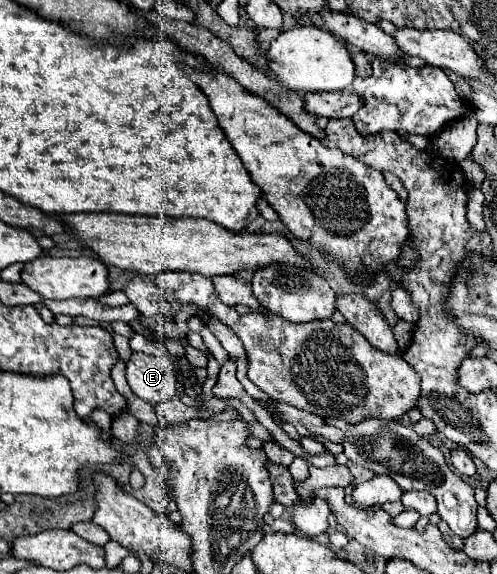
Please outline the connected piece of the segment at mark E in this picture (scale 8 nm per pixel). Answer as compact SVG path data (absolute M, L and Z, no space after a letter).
M133 353L127 361L127 383L131 391L153 405L159 405L177 393L177 377L173 361L147 353Z

